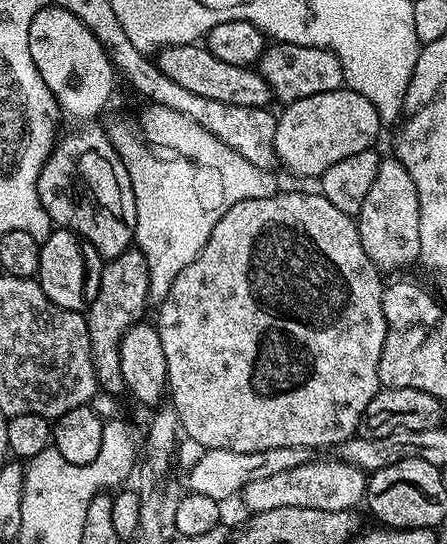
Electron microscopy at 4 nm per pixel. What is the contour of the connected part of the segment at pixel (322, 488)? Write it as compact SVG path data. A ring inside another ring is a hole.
M314 458L295 470L283 470L283 474L274 474L272 478L255 478L241 489L239 500L245 503L249 514L279 510L283 506L303 506L315 510L353 510L365 498L366 473L354 464L344 464L342 460Z

